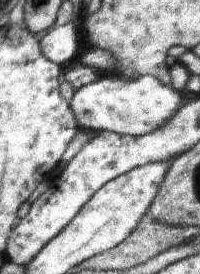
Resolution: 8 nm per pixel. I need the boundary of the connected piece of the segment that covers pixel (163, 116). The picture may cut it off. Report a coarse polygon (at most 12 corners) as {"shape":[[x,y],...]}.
{"shape":[[153,75],[74,90],[78,129],[141,137],[183,97]]}

